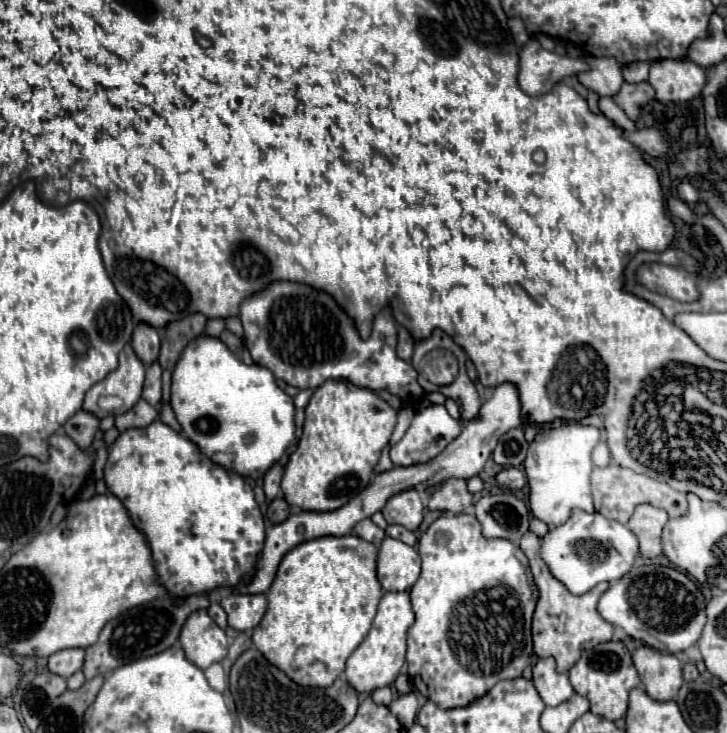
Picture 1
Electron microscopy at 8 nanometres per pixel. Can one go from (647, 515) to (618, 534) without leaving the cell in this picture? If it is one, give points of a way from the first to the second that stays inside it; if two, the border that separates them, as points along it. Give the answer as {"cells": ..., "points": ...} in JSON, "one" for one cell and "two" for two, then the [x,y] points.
{"cells":"two","points":[[627,525],[629,527],[629,530],[632,530],[633,534],[636,534],[639,543],[640,558]]}

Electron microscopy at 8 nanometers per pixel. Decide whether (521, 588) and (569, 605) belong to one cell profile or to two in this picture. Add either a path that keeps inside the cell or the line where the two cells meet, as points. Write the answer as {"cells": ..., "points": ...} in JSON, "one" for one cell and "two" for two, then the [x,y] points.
{"cells":"two","points":[[517,546],[523,550],[527,560],[529,560],[528,567],[532,583],[535,590],[537,590],[536,608],[531,626],[535,660]]}

